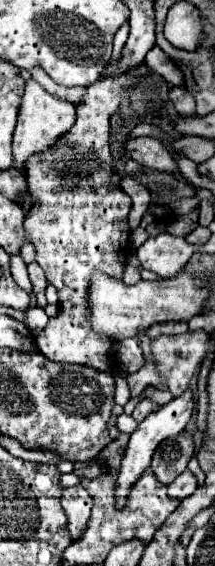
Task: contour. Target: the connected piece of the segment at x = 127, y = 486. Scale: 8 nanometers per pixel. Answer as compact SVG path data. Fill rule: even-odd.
M187 390L187 392L183 392L181 396L173 398L169 404L163 404L161 410L149 414L149 416L139 424L139 428L131 434L129 446L127 446L125 456L123 456L123 462L121 462L121 470L119 470L115 494L113 494L113 496L115 496L115 508L117 508L117 510L125 508L125 500L127 500L127 496L129 496L129 490L131 490L131 486L141 478L141 474L149 468L155 448L161 444L161 440L165 440L165 438L169 438L169 436L177 436L177 434L185 428L185 424L187 424L189 418L191 418L193 408L195 408L193 392Z

